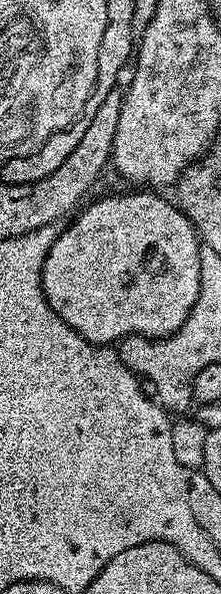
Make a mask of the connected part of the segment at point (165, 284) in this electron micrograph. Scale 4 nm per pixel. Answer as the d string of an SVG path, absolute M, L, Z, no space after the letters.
M132 190L125 196L104 196L96 200L86 208L81 207L75 213L72 225L59 237L53 239L50 250L44 259L42 266L42 287L44 296L50 302L50 306L66 326L70 326L82 338L86 338L91 344L102 344L105 346L115 345L128 336L147 336L149 338L163 338L173 336L176 331L186 322L194 302L198 302L198 290L200 289L200 246L201 239L193 226L192 221L184 215L183 211L175 203L167 200L167 195L156 190Z

